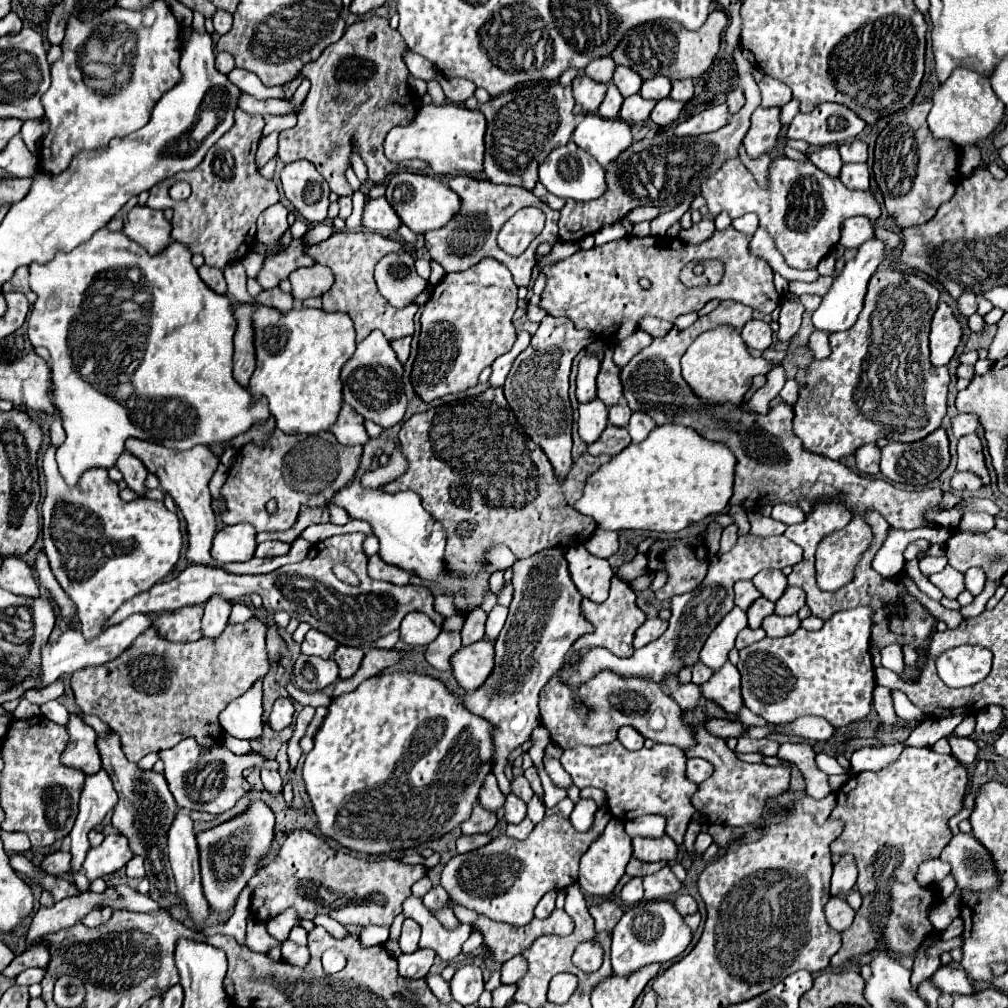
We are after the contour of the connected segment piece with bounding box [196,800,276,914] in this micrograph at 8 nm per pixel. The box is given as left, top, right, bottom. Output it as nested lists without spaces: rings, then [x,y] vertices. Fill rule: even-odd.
[[[252,800],[250,806],[242,814],[222,822],[210,830],[196,834],[198,850],[200,850],[204,896],[214,912],[218,912],[218,914],[228,912],[236,904],[240,892],[246,888],[248,880],[264,868],[262,862],[270,854],[272,840],[274,840],[274,824],[276,822],[274,822],[272,808],[264,800]],[[222,826],[242,826],[242,828],[230,838],[230,842],[222,844]]]

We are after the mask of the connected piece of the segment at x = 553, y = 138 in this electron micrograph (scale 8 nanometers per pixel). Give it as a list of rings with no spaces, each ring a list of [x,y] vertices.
[[[558,82],[518,86],[482,104],[480,112],[488,122],[484,154],[486,178],[494,184],[514,184],[532,190],[538,182],[538,166],[554,148],[566,144],[576,128],[572,108],[572,88],[562,88]]]

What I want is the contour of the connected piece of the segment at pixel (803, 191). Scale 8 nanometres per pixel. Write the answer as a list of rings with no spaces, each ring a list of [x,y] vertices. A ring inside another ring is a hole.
[[[732,158],[718,174],[704,182],[702,196],[712,216],[728,212],[730,218],[740,218],[746,212],[754,212],[760,218],[760,226],[774,238],[786,264],[796,270],[816,268],[820,260],[830,254],[838,244],[838,230],[846,218],[868,216],[876,220],[880,216],[880,204],[870,192],[848,190],[838,178],[824,174],[812,162],[796,162],[790,158],[776,158],[772,162],[768,190],[756,184],[740,158]]]

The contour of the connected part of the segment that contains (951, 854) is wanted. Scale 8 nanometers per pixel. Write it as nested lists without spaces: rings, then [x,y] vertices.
[[[956,834],[946,844],[940,854],[940,860],[952,866],[952,876],[956,880],[956,888],[952,892],[954,898],[962,900],[964,892],[982,894],[988,890],[996,890],[1000,884],[1000,874],[988,850],[974,838],[974,834]]]

